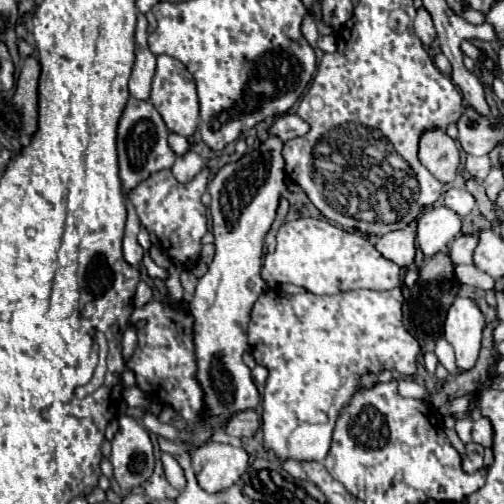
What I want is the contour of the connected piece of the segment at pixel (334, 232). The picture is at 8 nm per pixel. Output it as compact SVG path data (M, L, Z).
M327 219L287 221L277 233L277 249L263 261L261 277L273 283L293 283L315 295L335 295L351 289L393 289L401 285L401 267L381 253L357 231L345 231Z

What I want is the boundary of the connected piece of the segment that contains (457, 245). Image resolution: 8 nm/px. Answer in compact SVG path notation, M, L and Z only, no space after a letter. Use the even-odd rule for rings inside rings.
M463 233L459 235L453 245L449 247L451 259L455 265L471 265L473 263L473 249L477 247L477 235L475 233Z

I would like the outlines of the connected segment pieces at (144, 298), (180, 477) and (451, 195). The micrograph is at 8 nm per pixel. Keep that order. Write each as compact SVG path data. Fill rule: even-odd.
M141 281L139 287L137 287L137 293L135 293L135 307L141 307L141 305L145 305L149 301L151 301L151 289L149 289L149 285L145 281Z
M161 453L161 463L163 463L163 471L165 471L167 481L179 491L185 489L185 473L183 473L179 461L171 453Z
M451 187L451 189L447 189L447 193L445 193L445 197L443 197L443 203L451 209L451 211L455 211L459 217L465 217L465 215L469 215L473 209L475 209L475 199L473 199L473 195L469 193L469 191L465 191L465 189L459 189L459 187Z

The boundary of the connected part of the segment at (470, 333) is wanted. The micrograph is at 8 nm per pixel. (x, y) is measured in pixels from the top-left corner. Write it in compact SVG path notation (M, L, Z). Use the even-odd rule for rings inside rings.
M457 297L449 307L443 333L445 339L451 343L451 347L455 349L457 367L461 371L473 369L481 349L483 327L485 327L485 317L479 311L477 303L473 299Z

